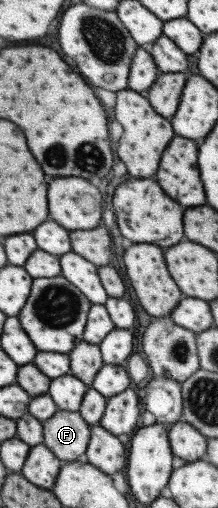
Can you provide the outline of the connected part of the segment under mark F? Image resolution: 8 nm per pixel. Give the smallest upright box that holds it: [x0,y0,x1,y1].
[42,410,90,462]

